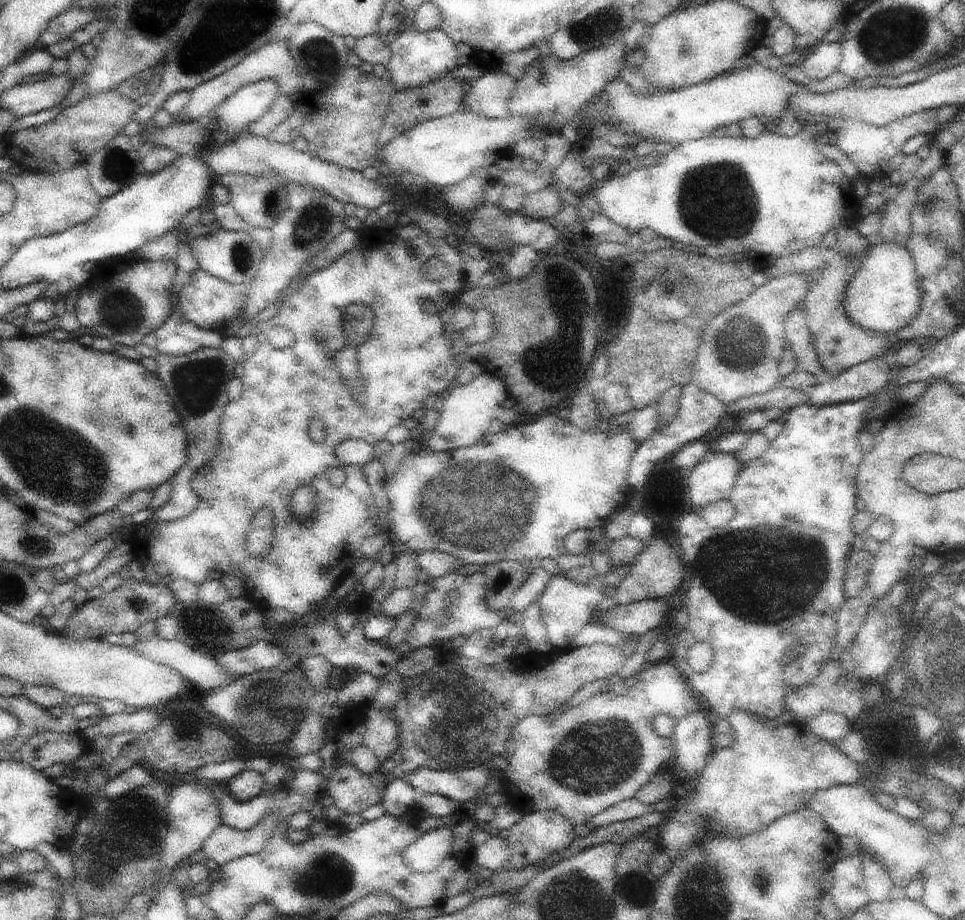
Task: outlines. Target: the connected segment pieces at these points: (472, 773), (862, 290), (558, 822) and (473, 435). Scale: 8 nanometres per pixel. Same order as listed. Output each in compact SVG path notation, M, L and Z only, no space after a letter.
M487 764L467 770L433 770L421 768L413 774L403 776L401 780L411 784L415 792L423 794L439 794L451 798L459 804L465 802L481 802L483 788L487 784Z
M879 240L861 258L859 270L853 274L851 282L847 284L843 310L847 310L847 318L859 324L859 328L893 336L899 330L913 324L921 310L925 290L919 282L921 276L917 274L911 252L899 244L893 242L885 244Z
M551 810L521 814L521 820L509 830L509 836L507 836L509 864L503 870L519 870L523 866L531 866L533 862L539 864L541 860L547 860L549 854L567 850L575 838L577 834L573 832L571 822L567 822L567 818L561 814L553 814Z
M489 370L479 374L475 380L471 380L465 386L453 384L453 388L443 396L443 408L439 410L439 422L437 430L425 440L427 446L433 452L449 452L449 450L459 450L459 448L469 448L477 444L481 438L487 436L489 422L499 416L501 412L501 402L509 396L507 386L493 376Z

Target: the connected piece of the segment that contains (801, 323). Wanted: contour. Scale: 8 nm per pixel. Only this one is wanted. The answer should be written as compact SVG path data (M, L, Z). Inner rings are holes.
M793 310L789 312L789 316L785 318L785 340L787 346L795 352L797 358L797 368L809 372L811 376L815 376L817 384L829 382L833 376L823 368L817 350L813 346L813 336L809 332L809 324L805 318L803 310Z

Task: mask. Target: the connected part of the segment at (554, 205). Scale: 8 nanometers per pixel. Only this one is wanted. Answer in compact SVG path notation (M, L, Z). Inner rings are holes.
M547 186L541 192L527 194L527 200L519 212L529 216L529 218L535 218L535 220L545 220L545 222L551 220L553 222L553 218L559 214L559 210L563 206L565 204L563 204L557 188Z

